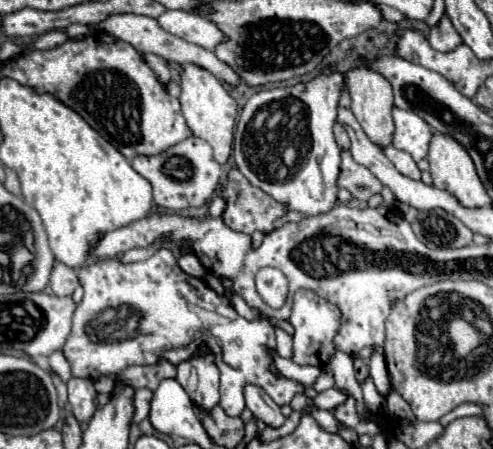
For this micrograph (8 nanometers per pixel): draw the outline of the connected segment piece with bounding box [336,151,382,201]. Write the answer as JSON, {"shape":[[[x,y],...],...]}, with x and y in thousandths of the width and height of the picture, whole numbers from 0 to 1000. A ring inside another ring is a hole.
{"shape":[[[694,336],[694,376],[682,412],[706,421],[714,439],[726,448],[746,448],[755,434],[775,425],[775,408],[759,394],[751,376],[742,376],[738,367],[726,367],[714,354],[710,336]]]}

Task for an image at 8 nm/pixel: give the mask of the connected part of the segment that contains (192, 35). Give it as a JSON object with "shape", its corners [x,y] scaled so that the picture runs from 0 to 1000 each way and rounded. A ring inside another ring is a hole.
{"shape":[[[333,24],[320,38],[320,56],[357,78],[377,87],[381,96],[406,100],[414,109],[434,109],[446,91],[454,91],[454,78],[438,65],[438,56],[430,56],[422,42],[398,33],[398,29],[381,29],[381,24]]]}

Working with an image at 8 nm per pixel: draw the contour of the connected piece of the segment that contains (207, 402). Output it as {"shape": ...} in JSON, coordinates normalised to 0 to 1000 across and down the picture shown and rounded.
{"shape":[[[406,764],[402,786],[361,813],[357,849],[398,902],[430,911],[446,893],[442,840],[446,826],[438,817],[434,786],[418,764]]]}

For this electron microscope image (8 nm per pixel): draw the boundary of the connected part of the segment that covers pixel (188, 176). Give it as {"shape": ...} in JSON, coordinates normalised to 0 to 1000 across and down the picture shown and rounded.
{"shape":[[[381,305],[320,345],[280,345],[268,354],[268,372],[304,403],[312,452],[349,470],[414,457],[438,425],[450,385],[450,372],[430,350],[430,327],[402,305]]]}

